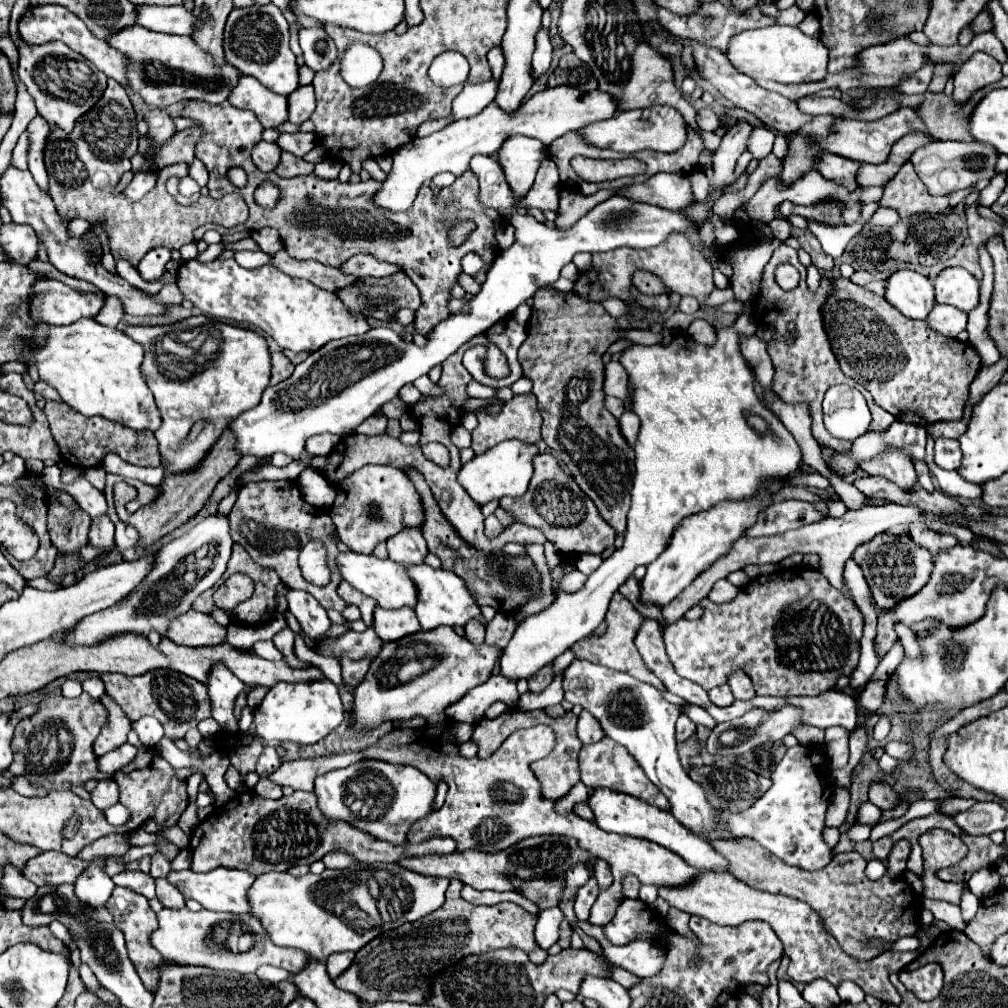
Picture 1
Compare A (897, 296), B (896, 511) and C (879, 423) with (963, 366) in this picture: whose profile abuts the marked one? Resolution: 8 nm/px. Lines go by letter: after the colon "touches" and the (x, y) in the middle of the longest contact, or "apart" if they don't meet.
A: touches (900, 311)
B: apart
C: touches (876, 403)

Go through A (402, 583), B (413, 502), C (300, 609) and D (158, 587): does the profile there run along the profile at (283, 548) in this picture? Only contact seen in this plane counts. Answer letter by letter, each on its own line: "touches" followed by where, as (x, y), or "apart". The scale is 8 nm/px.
A: touches (337, 567)
B: touches (334, 523)
C: touches (312, 595)
D: touches (229, 529)

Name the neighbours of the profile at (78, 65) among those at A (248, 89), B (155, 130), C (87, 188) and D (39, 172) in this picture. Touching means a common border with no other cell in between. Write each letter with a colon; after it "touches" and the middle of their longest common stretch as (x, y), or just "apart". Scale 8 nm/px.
A: apart
B: apart
C: touches (82, 115)
D: touches (45, 119)

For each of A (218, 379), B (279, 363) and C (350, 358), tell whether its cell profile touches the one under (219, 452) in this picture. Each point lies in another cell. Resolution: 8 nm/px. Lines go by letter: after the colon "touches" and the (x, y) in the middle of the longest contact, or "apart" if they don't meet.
A: touches (201, 459)
B: apart
C: touches (234, 441)

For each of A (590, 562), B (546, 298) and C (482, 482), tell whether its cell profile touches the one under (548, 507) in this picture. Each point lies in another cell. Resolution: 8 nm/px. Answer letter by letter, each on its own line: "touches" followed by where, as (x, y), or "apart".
A: touches (587, 553)
B: touches (594, 504)
C: touches (528, 482)

